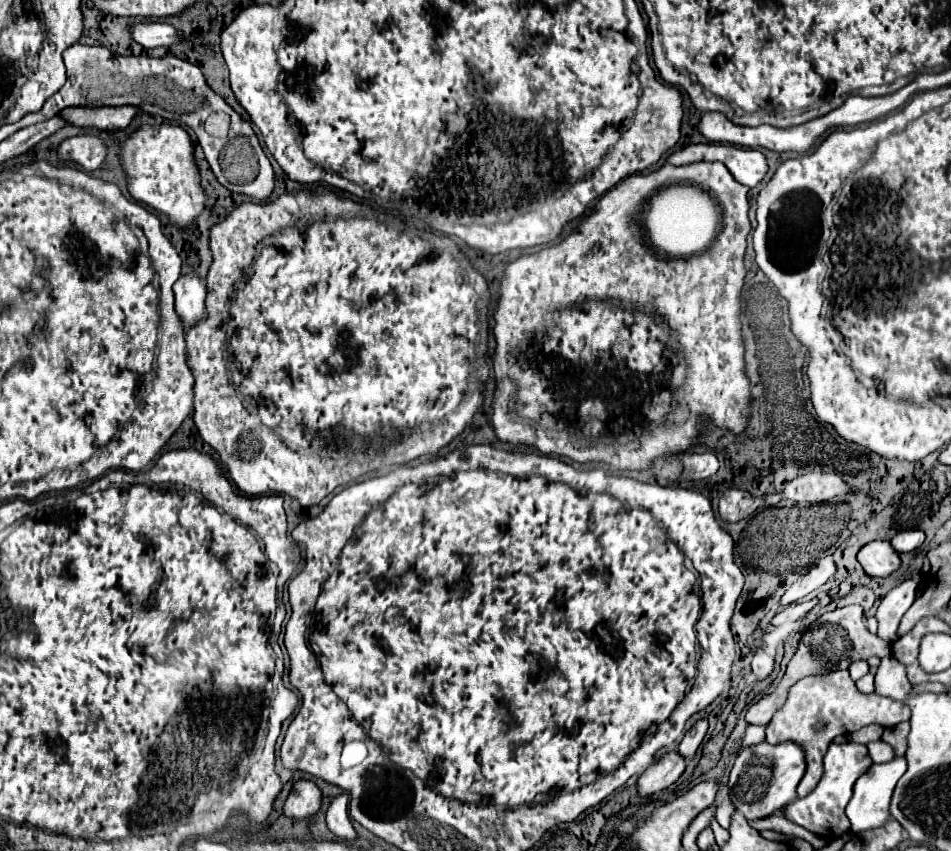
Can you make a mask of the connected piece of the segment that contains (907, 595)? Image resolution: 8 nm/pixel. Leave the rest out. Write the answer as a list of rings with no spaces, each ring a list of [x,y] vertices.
[[[910,578],[910,580],[904,580],[902,584],[898,584],[896,588],[892,588],[882,598],[878,612],[876,612],[878,636],[882,640],[888,640],[888,642],[898,640],[898,624],[900,624],[902,616],[906,614],[906,610],[916,600],[916,590],[918,590],[918,584]]]

